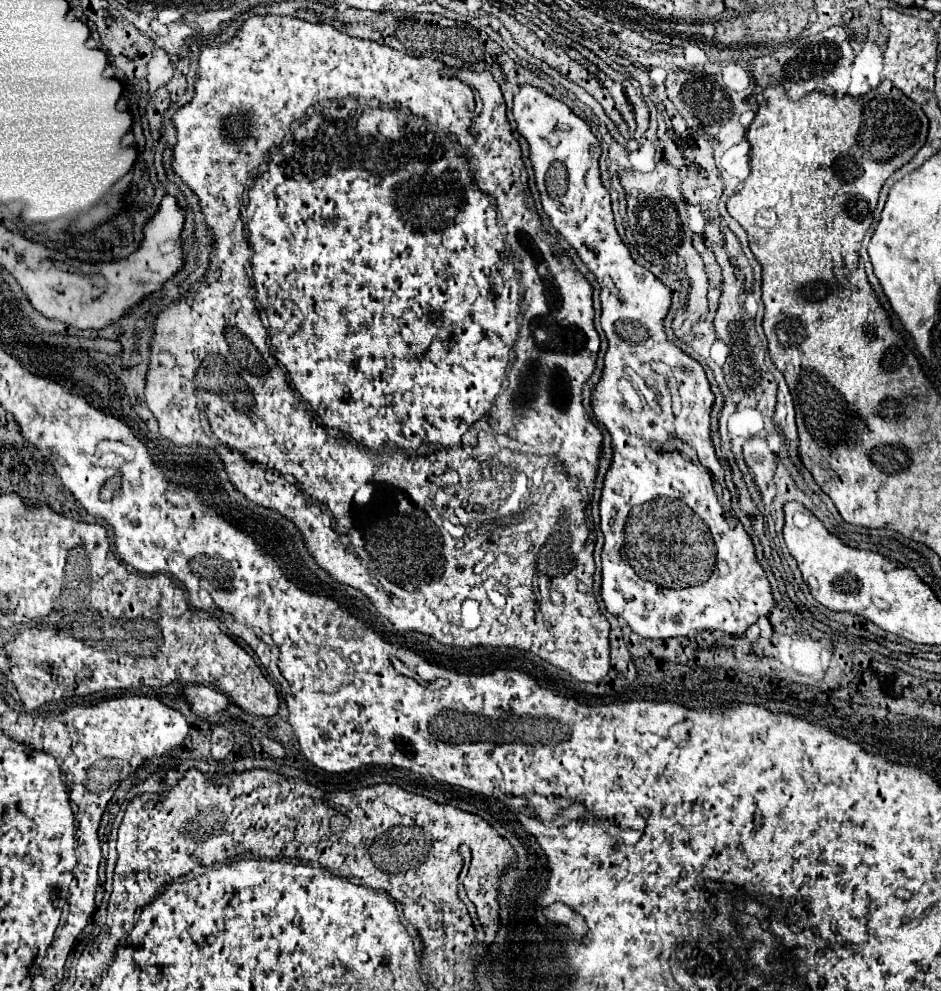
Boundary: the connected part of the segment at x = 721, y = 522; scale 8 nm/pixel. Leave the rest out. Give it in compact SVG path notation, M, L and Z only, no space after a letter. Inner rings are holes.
M524 84L514 96L512 112L518 132L530 144L530 160L534 164L544 212L554 228L578 250L578 256L602 286L600 322L610 346L604 358L604 376L592 398L592 408L594 418L608 428L614 446L614 462L606 472L600 500L600 526L604 532L600 594L606 610L622 616L642 638L672 638L700 630L742 634L760 616L768 616L776 600L766 572L756 560L748 532L732 516L724 466L710 438L710 412L716 396L710 390L706 370L664 334L664 318L672 304L672 290L652 272L638 266L628 246L618 236L610 208L610 192L602 186L598 170L602 146L590 126L564 102L530 84ZM652 362L666 364L668 374L658 374ZM670 376L678 382L676 402L670 390Z

